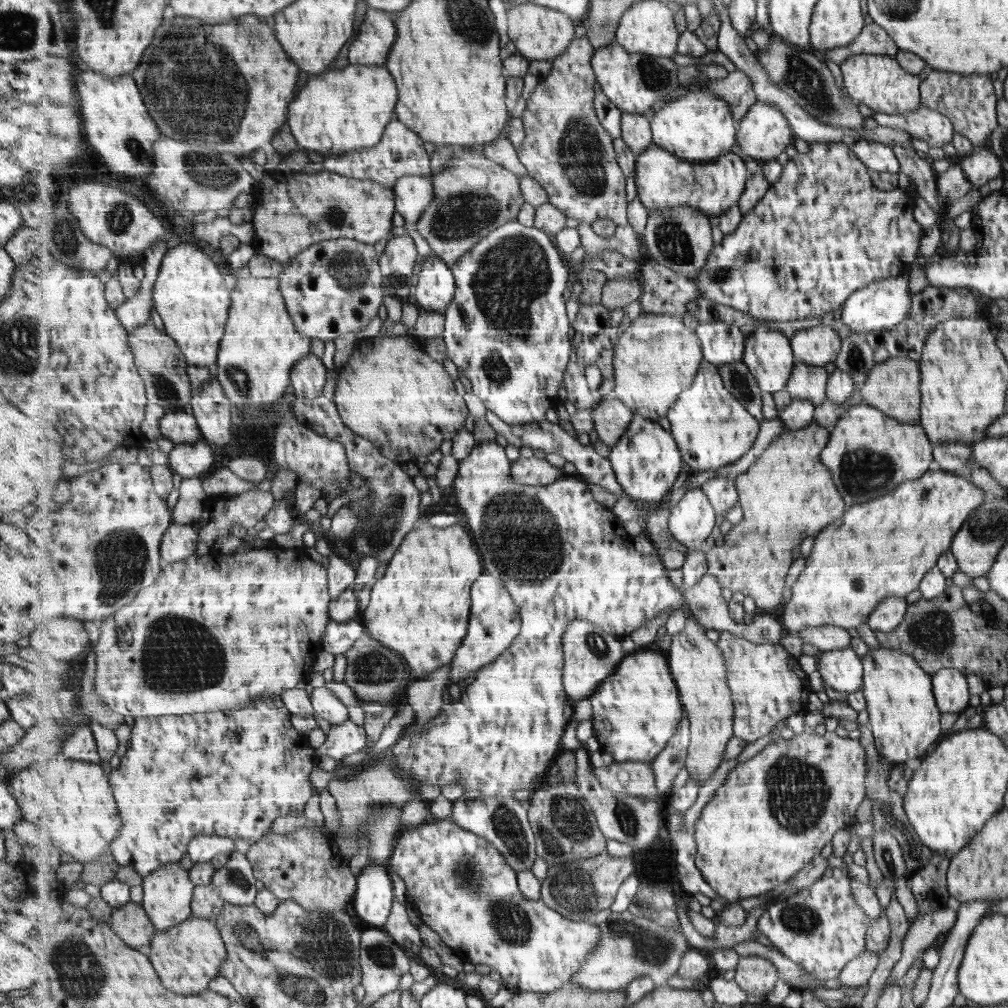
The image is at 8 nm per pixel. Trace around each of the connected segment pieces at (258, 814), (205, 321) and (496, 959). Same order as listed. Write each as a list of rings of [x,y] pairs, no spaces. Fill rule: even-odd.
[[[271,694],[271,696],[259,697],[235,710],[227,709],[223,712],[211,712],[211,714],[137,718],[132,728],[130,749],[121,757],[119,766],[109,775],[118,801],[119,814],[122,816],[119,836],[109,849],[114,854],[116,862],[121,867],[133,868],[145,879],[151,873],[159,871],[159,868],[179,863],[179,860],[185,856],[185,852],[188,852],[188,844],[191,844],[191,839],[195,836],[223,835],[234,840],[250,840],[254,844],[271,832],[271,826],[278,818],[303,813],[305,804],[317,793],[315,783],[311,781],[311,774],[319,766],[320,756],[309,737],[294,726],[292,716],[281,695]]]
[[[181,244],[165,254],[159,276],[153,288],[155,308],[163,320],[166,333],[176,340],[190,366],[214,369],[217,364],[217,354],[219,354],[219,348],[221,348],[221,340],[223,340],[227,320],[230,319],[231,304],[233,304],[231,292],[232,290],[227,288],[227,280],[221,274],[219,266],[203,250],[199,250],[191,244]]]
[[[433,819],[416,828],[412,827],[403,833],[403,837],[398,839],[396,847],[389,863],[389,868],[397,873],[405,885],[405,893],[408,896],[410,904],[417,904],[421,910],[421,920],[431,930],[434,930],[442,941],[454,948],[461,956],[464,956],[472,964],[485,964],[497,971],[501,976],[501,982],[511,992],[553,992],[565,989],[570,986],[573,975],[583,967],[587,955],[595,949],[599,939],[601,939],[601,928],[599,925],[592,924],[591,918],[583,917],[582,920],[572,920],[565,916],[564,913],[551,908],[545,901],[528,899],[518,884],[518,872],[515,871],[506,860],[506,856],[499,849],[491,844],[486,837],[475,834],[461,827],[451,819]]]

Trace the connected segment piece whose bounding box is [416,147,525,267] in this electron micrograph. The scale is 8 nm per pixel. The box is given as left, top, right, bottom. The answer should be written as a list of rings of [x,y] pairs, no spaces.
[[[465,147],[456,150],[457,155],[447,170],[431,176],[435,183],[435,200],[416,224],[419,234],[434,254],[451,267],[494,230],[511,220],[518,220],[525,204],[521,180],[517,174],[488,160],[483,148]]]

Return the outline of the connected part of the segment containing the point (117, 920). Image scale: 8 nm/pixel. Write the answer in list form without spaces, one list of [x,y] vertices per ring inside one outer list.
[[[129,901],[114,909],[112,928],[131,948],[150,956],[156,929],[143,902]]]

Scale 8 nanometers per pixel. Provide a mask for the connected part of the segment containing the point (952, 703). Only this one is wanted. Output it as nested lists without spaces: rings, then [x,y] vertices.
[[[953,668],[939,669],[930,675],[934,701],[939,712],[962,713],[967,706],[967,684],[963,673]]]

